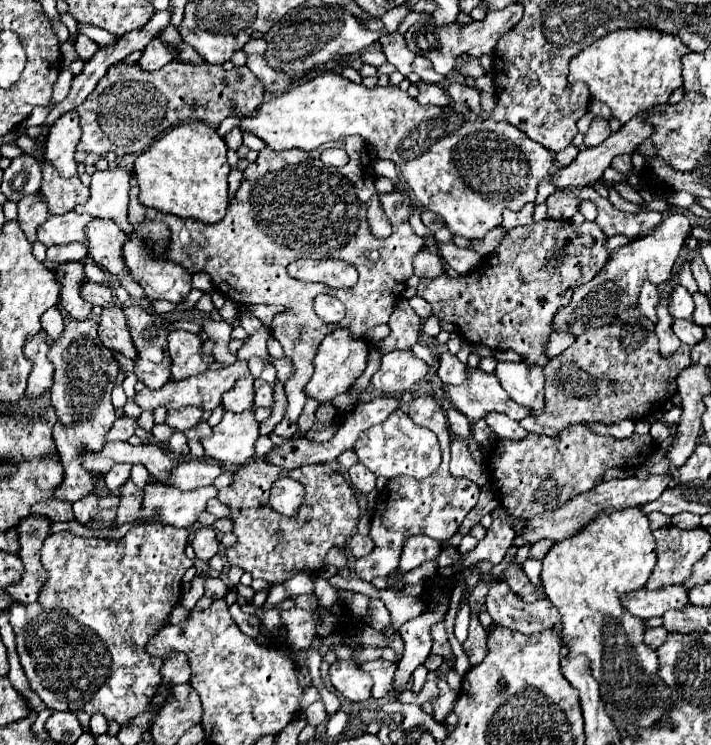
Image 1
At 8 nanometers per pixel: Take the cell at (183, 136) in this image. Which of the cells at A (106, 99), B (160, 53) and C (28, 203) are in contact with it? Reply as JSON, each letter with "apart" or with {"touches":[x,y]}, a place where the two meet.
{"A":{"touches":[177,125]},"B":"apart","C":"apart"}

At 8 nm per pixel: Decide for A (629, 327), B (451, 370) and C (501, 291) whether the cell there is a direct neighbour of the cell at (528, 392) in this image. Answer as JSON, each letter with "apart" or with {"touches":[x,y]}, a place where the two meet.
{"A":{"touches":[544,393]},"B":"apart","C":{"touches":[531,365]}}

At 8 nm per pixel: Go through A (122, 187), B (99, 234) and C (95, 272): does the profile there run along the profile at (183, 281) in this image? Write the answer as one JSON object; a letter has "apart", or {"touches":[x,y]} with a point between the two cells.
{"A":{"touches":[135,232]},"B":{"touches":[122,255]},"C":"apart"}

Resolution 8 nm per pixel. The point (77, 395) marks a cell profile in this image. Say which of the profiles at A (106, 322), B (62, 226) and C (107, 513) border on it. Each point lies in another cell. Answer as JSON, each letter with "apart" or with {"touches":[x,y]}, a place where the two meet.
{"A":{"touches":[99,337]},"B":"apart","C":{"touches":[83,496]}}

